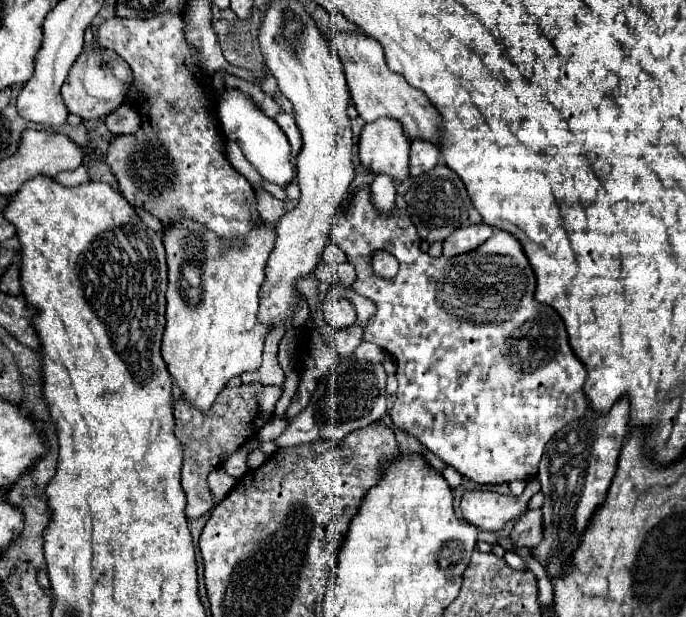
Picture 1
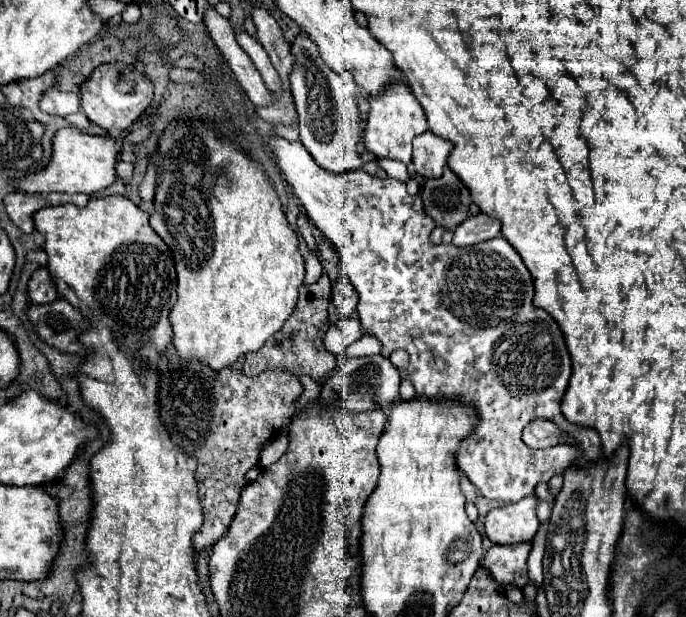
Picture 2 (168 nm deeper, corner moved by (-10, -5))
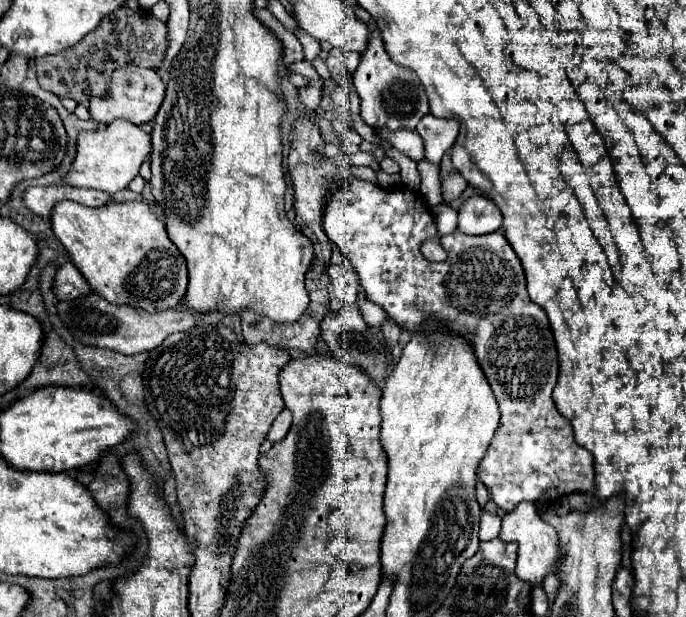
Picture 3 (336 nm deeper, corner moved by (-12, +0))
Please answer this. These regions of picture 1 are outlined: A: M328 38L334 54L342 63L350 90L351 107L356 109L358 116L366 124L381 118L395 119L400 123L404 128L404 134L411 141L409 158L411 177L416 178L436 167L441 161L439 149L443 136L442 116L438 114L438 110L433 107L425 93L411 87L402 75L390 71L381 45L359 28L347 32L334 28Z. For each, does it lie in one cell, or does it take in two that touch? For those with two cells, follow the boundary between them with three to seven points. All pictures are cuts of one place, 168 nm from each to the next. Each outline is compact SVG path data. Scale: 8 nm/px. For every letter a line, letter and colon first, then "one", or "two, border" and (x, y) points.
A: two, border (411, 142), (414, 139), (425, 139), (438, 149)

